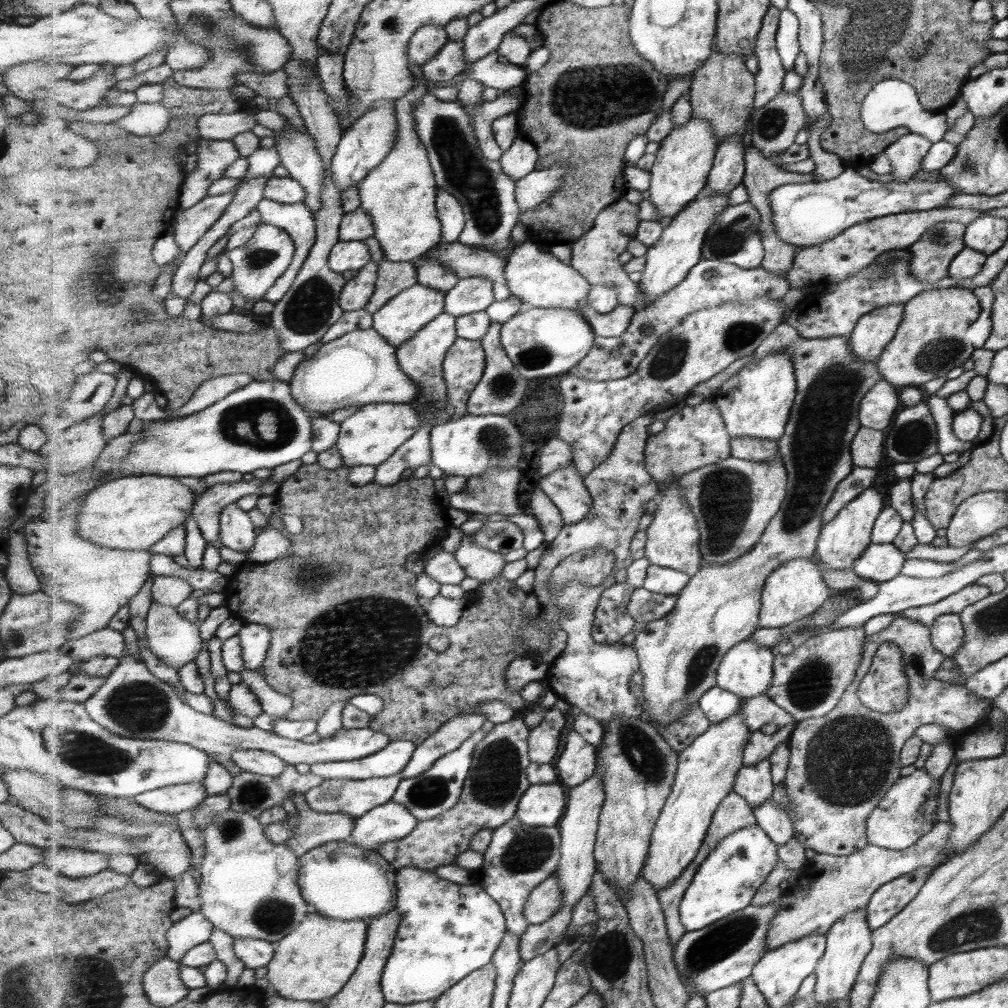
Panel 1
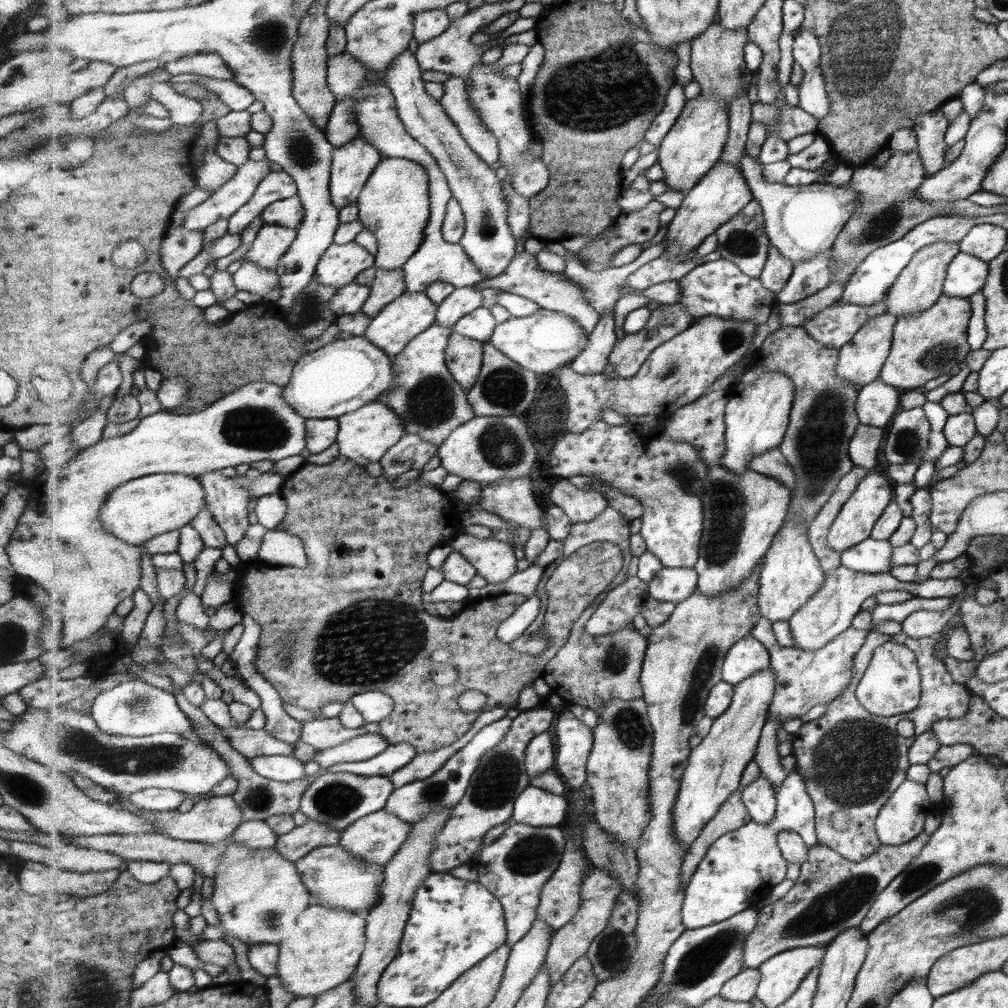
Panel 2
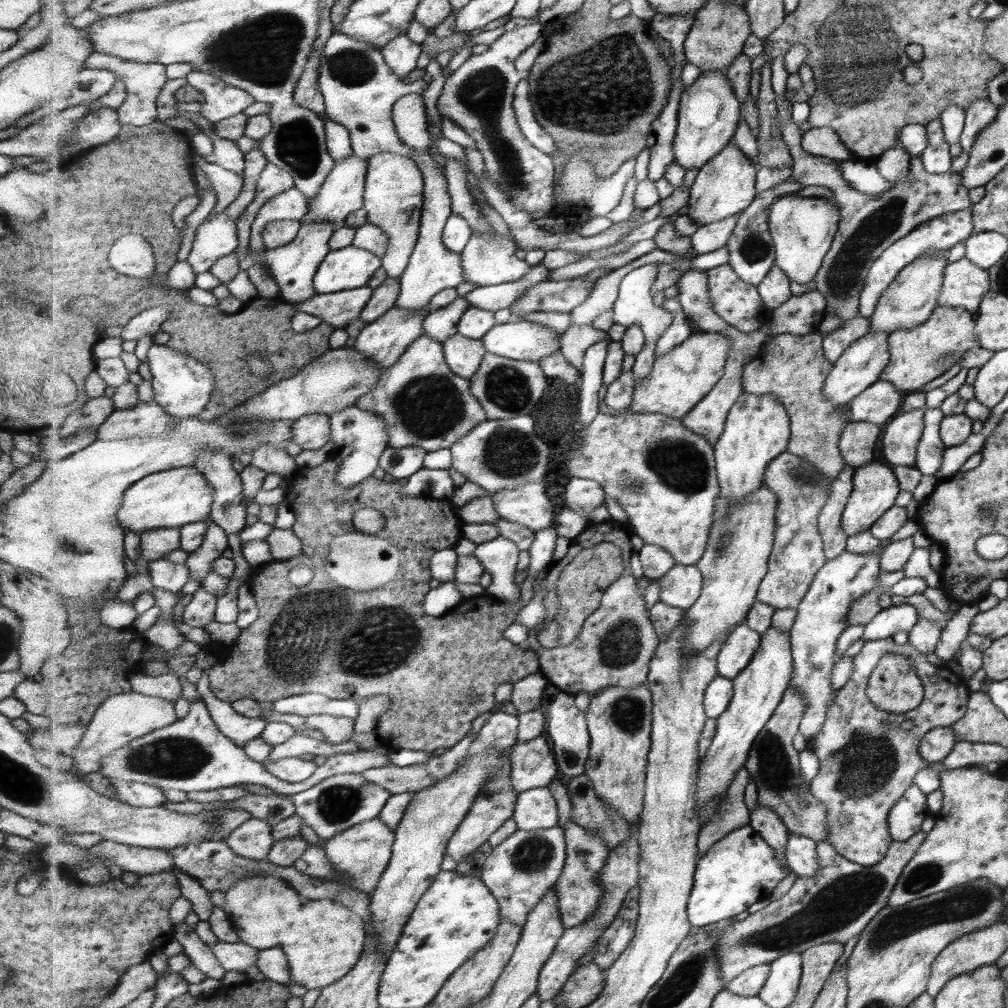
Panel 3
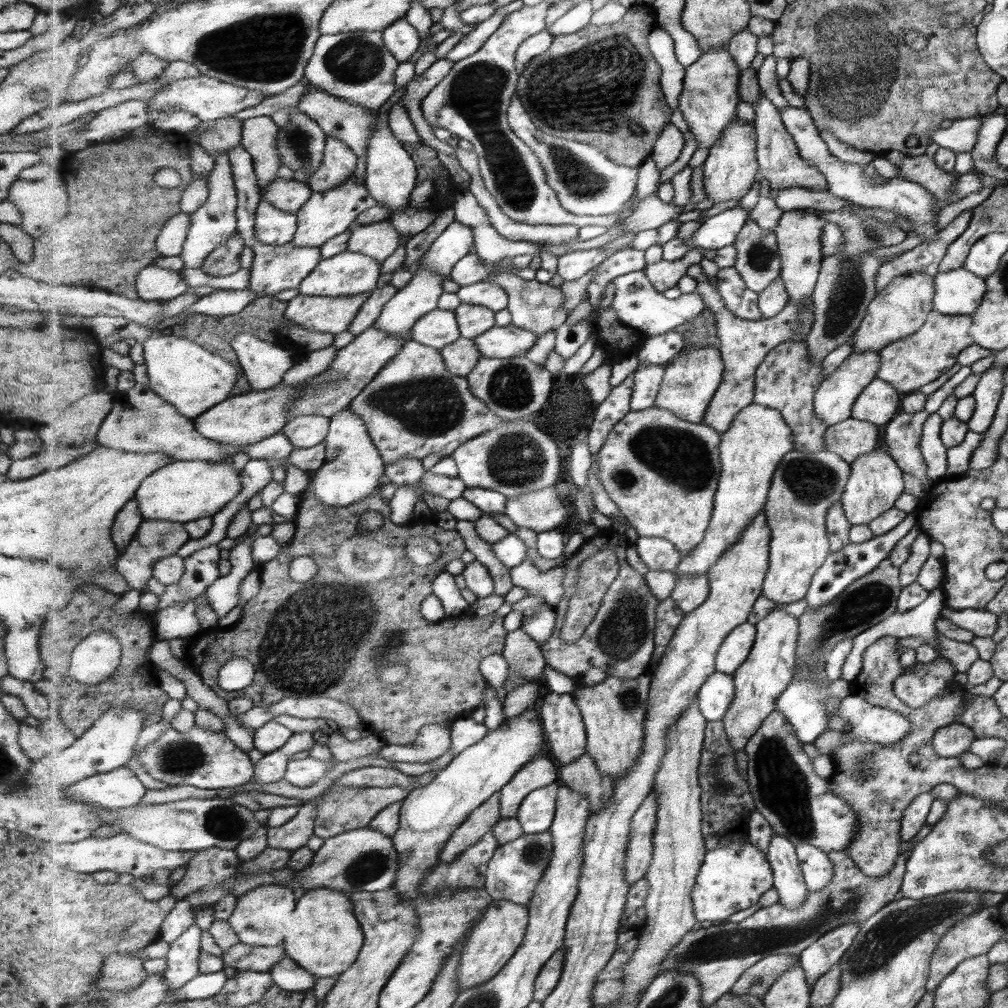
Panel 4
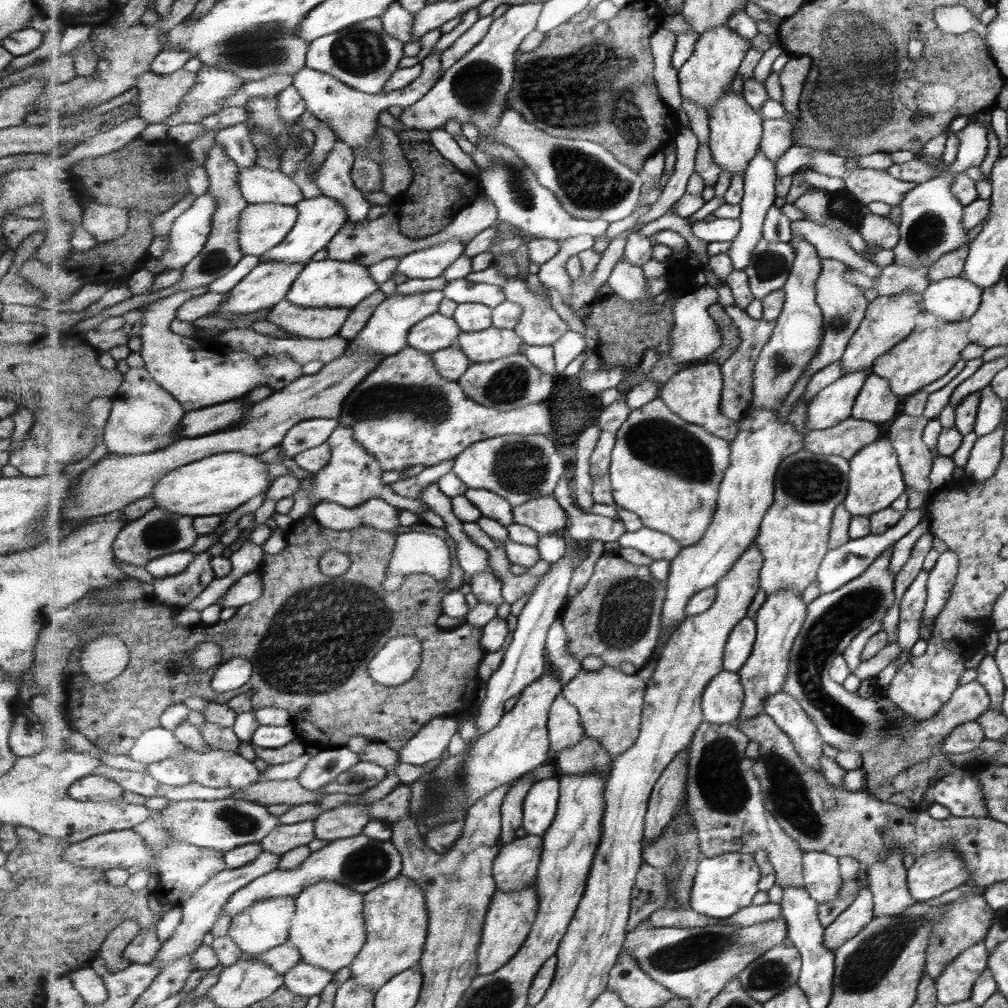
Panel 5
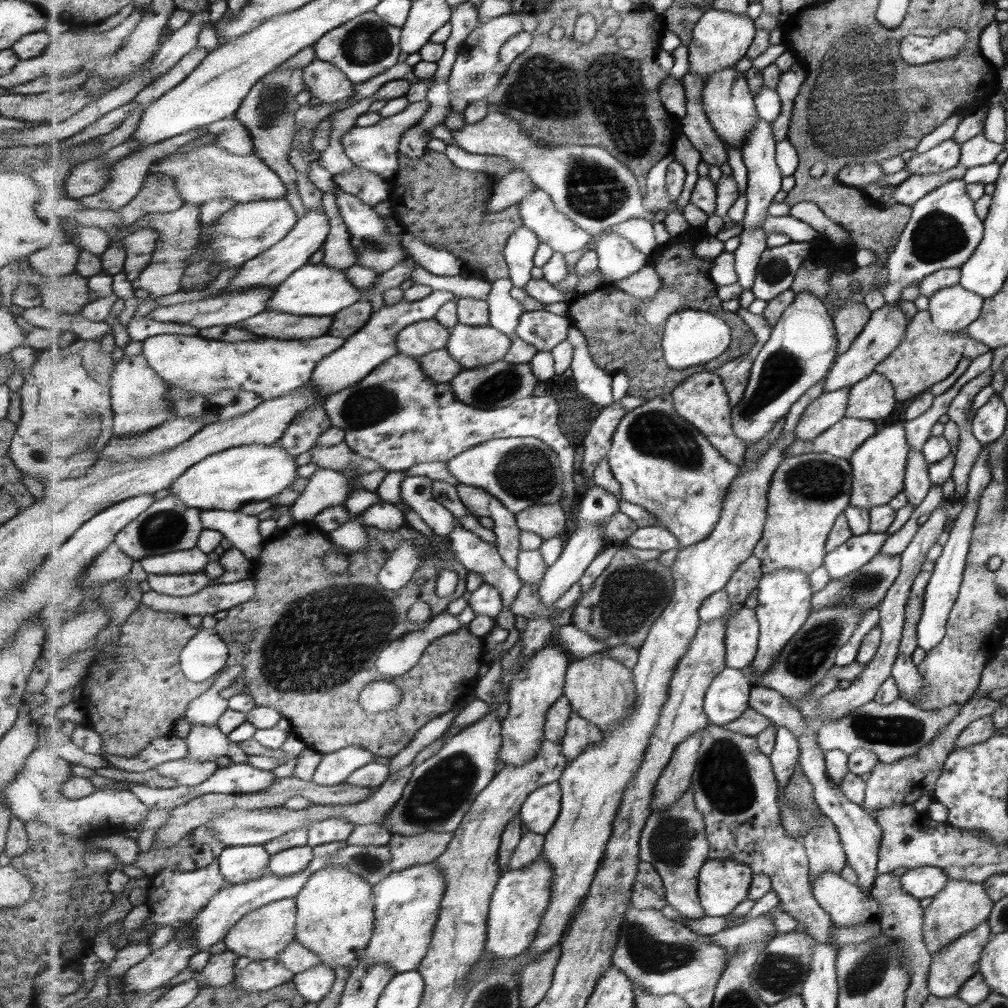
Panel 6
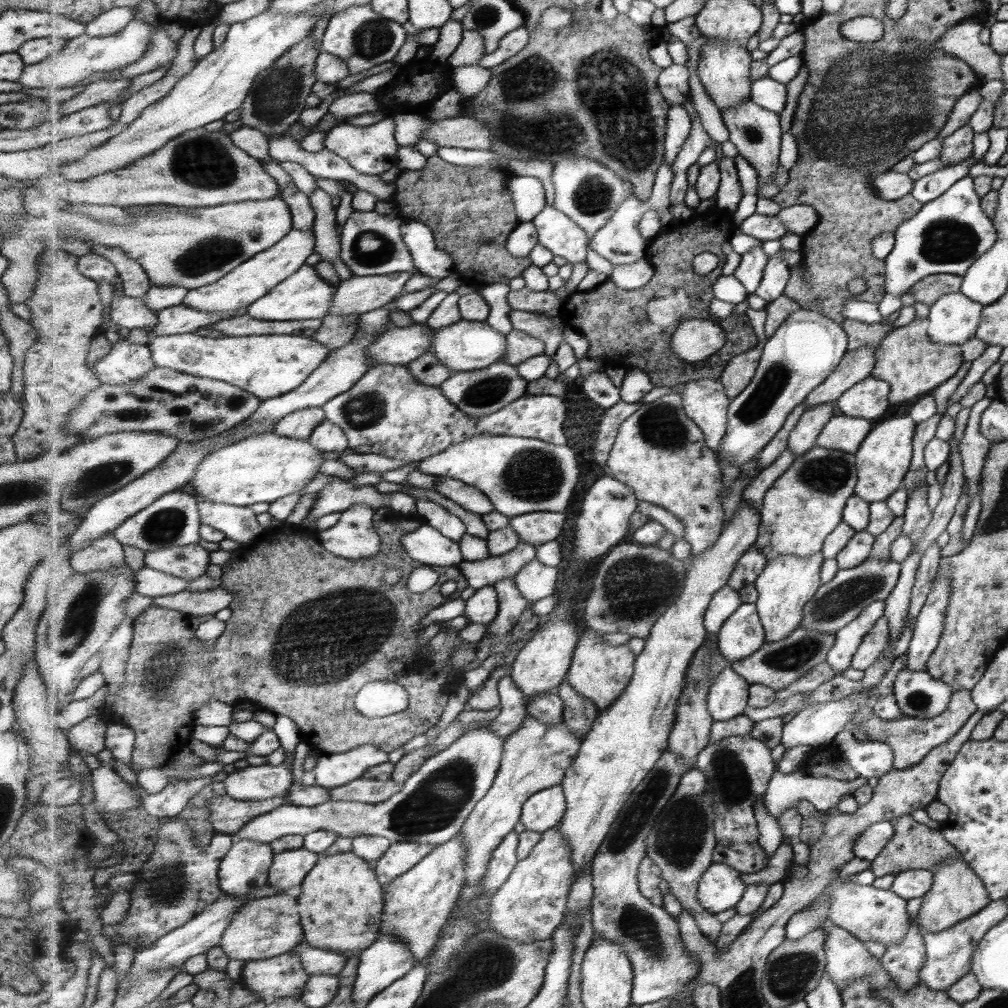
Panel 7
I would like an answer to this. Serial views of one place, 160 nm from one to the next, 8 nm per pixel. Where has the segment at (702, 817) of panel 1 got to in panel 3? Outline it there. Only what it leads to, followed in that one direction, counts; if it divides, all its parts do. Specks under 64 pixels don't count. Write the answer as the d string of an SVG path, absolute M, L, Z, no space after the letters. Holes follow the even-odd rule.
M772 626L761 636L762 646L750 662L750 666L733 680L734 698L731 699L727 711L717 720L717 734L709 750L702 757L696 792L698 802L696 810L699 813L706 802L726 792L738 772L746 766L756 739L766 724L771 721L794 677L794 655L790 632Z

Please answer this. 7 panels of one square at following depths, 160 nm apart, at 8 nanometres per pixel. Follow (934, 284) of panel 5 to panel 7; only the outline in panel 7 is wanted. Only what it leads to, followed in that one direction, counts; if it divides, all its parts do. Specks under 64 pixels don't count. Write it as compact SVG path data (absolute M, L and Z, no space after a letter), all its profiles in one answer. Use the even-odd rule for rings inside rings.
M959 291L939 296L929 307L926 333L935 344L963 344L974 336L982 306Z

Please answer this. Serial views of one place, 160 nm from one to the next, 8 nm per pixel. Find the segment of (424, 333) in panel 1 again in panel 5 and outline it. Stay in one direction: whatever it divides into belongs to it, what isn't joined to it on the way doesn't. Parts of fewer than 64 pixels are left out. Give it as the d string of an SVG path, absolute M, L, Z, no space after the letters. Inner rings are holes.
M411 345L401 352L382 359L380 365L348 396L339 420L353 429L355 440L383 466L384 471L405 470L418 465L424 468L436 466L457 456L481 442L505 435L537 435L549 437L555 442L561 456L565 456L557 438L553 438L553 416L546 402L529 404L523 408L503 411L479 404L466 395L458 381L445 378L436 367L430 353Z

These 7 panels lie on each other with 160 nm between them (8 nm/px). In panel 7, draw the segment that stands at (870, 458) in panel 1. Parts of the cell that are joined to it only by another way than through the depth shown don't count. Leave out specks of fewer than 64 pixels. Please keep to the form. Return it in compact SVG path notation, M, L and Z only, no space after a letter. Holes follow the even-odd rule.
M838 413L823 429L822 435L818 438L818 446L853 455L869 430L871 422L868 419L853 418ZM785 450L771 466L765 467L763 472L760 472L748 486L744 489L742 500L751 504L758 513L763 510L764 499L767 491L773 487L773 484L785 473L793 464L796 457L791 450Z

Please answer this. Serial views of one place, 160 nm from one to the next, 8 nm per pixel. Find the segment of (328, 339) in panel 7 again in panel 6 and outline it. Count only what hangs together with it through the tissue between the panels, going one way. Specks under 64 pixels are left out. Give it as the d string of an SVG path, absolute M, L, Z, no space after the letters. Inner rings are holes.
M358 301L334 315L334 324L328 334L347 340L366 326L373 314L374 306L371 301Z

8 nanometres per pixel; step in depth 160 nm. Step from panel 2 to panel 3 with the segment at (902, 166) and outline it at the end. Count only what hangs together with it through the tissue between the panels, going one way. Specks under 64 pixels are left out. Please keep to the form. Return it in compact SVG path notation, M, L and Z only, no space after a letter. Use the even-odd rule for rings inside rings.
M776 97L779 120L781 120L782 136L787 143L792 157L794 158L794 171L787 181L797 181L804 184L804 186L824 186L830 188L834 192L833 198L836 199L839 205L839 228L837 235L830 251L826 254L822 267L819 269L818 275L815 278L815 282L821 292L824 292L827 297L826 314L837 315L842 325L843 321L853 318L858 315L858 296L865 276L867 276L868 268L875 258L877 258L885 248L890 244L893 244L895 240L903 238L917 226L919 223L925 222L930 218L941 216L941 214L947 214L950 212L957 212L958 210L965 210L970 208L972 202L968 199L968 190L960 184L961 177L958 172L950 172L949 174L929 174L925 172L922 167L920 156L912 154L908 160L908 173L904 176L902 181L893 181L892 185L880 195L869 196L865 193L859 192L854 189L842 176L842 172L839 168L839 163L836 163L834 159L815 158L809 152L805 152L802 147L802 136L804 132L801 132L800 126L792 119L793 105L787 98Z

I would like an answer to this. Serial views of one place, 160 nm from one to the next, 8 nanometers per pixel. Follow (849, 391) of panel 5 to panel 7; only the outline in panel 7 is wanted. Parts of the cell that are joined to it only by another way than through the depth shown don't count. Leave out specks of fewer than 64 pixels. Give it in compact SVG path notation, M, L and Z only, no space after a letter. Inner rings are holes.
M834 402L818 404L803 413L789 438L788 448L795 457L807 454L818 446L818 438L823 429L839 413L836 405Z

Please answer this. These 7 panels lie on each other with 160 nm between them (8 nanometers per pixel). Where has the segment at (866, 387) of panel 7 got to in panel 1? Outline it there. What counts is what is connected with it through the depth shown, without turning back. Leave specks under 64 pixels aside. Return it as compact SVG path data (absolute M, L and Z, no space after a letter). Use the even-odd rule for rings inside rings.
M881 379L879 384L871 387L867 392L867 400L863 400L863 408L858 408L859 424L865 428L879 429L891 422L891 412L895 414L899 399L895 387Z

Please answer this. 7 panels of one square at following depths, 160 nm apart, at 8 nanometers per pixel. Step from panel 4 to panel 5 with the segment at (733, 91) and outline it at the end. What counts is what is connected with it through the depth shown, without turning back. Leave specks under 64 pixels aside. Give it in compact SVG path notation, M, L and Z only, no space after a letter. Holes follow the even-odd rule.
M728 25L713 27L703 34L699 34L695 52L691 58L678 70L680 90L683 99L689 99L701 105L707 112L717 105L721 97L725 97L727 89L736 79L742 62L748 50L752 47L747 39L733 31Z

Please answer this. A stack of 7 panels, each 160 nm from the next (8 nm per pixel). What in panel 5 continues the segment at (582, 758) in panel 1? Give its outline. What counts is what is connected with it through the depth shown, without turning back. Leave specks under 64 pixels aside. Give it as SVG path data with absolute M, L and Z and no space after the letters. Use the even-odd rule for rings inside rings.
M561 694L557 696L550 709L548 729L552 753L558 754L559 751L582 742L586 732L578 708Z

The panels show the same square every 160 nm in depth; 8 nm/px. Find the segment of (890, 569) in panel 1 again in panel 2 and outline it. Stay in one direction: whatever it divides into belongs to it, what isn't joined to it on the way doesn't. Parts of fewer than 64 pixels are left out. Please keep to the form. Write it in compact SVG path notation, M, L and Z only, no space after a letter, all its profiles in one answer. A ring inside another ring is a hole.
M870 536L840 552L840 564L855 572L888 573L892 546L886 540L873 540Z

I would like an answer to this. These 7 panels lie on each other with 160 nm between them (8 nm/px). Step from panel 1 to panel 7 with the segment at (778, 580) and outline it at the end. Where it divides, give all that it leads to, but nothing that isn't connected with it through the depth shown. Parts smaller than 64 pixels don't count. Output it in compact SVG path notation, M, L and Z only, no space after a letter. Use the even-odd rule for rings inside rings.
M815 446L807 454L797 456L787 472L767 491L756 547L768 561L784 554L808 558L822 552L827 537L842 522L843 508L854 495L856 483L855 454Z

